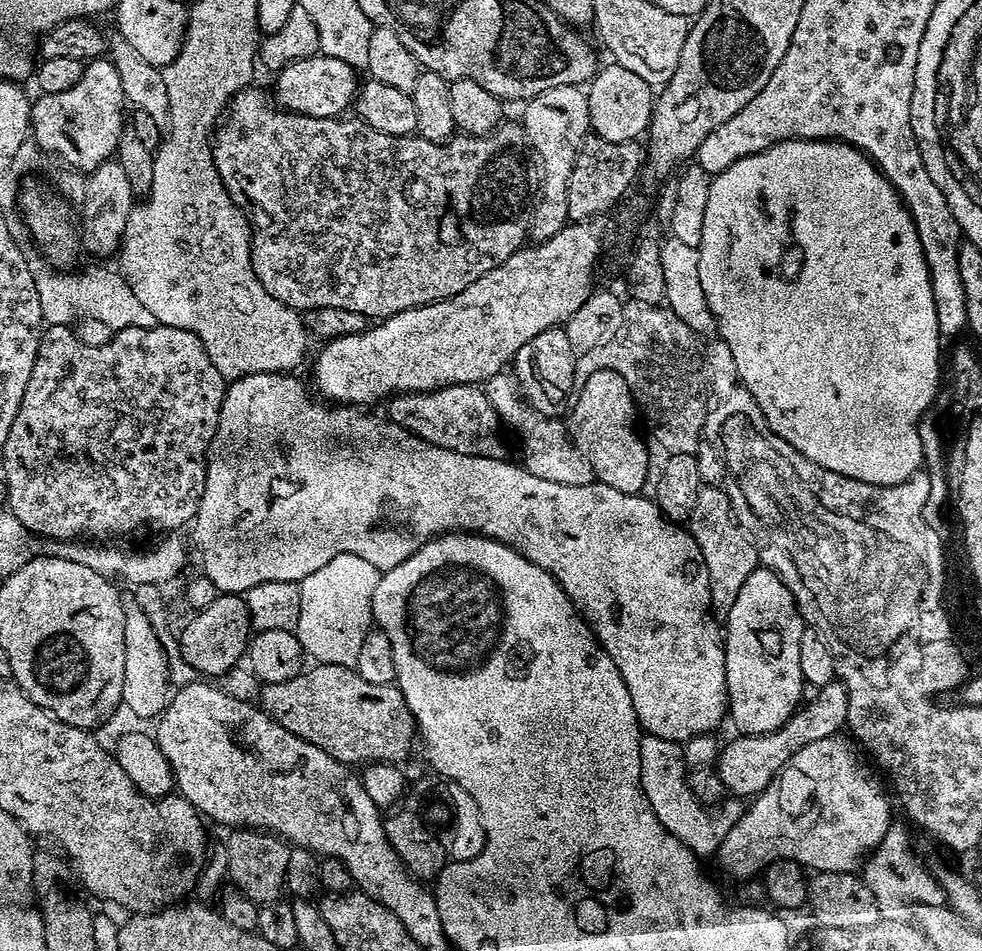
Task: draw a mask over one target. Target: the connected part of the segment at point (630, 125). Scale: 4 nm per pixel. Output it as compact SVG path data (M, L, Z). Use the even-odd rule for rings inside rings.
M615 62L601 67L592 77L586 88L588 105L590 106L591 131L601 136L606 142L636 142L648 131L652 122L652 106L654 103L653 85L642 82L634 70L626 70L626 66Z

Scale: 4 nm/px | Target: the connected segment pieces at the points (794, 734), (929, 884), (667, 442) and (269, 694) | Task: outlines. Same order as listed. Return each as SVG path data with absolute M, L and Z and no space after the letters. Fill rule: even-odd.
M833 682L820 689L816 700L797 708L796 713L776 732L765 736L737 735L736 740L725 743L714 767L729 793L732 791L736 796L755 798L784 769L788 759L802 750L802 746L810 746L810 742L818 742L818 738L843 733L847 723L848 691L844 684Z
M899 826L888 829L884 841L863 865L862 875L866 886L870 886L874 898L880 903L883 915L889 920L899 920L905 915L903 912L908 908L908 900L916 900L917 905L945 903L944 890L937 877L931 876L924 869L923 862L912 849L912 840L907 830Z
M629 299L624 305L624 323L623 332L612 343L603 344L600 347L590 350L582 356L582 368L585 373L597 372L598 370L610 370L617 372L624 379L626 386L630 386L630 394L632 401L636 403L639 415L642 417L642 424L648 427L648 432L665 448L668 456L677 456L678 454L693 454L704 436L704 423L706 422L706 414L708 413L708 385L706 383L706 367L705 353L702 351L701 337L697 336L694 330L690 330L690 326L686 326L686 322L682 322L682 318L678 318L678 314L674 314L666 306L644 305L640 301Z
M317 663L310 668L286 682L264 684L258 692L259 707L279 727L298 734L318 750L326 750L338 762L349 766L365 762L403 765L418 729L402 690L395 683L374 686L340 665Z

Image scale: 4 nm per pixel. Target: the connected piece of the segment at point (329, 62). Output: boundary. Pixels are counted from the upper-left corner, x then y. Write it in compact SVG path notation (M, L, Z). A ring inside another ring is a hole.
M317 54L314 56L307 56L306 58L302 58L301 60L294 60L291 64L284 65L283 68L280 69L279 72L275 73L274 80L276 80L276 96L274 92L274 100L277 105L285 112L296 112L299 116L313 116L314 118L330 118L331 116L339 117L341 114L347 113L344 112L353 107L356 94L358 91L358 79L356 80L356 76L358 76L357 69L352 68L351 65L346 62L342 62L342 58L330 58L329 56L323 54Z

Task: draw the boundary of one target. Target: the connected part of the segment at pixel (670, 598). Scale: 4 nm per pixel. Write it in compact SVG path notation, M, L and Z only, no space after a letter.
M269 374L266 376L242 376L239 380L233 380L227 385L224 401L222 402L222 410L218 418L218 430L216 436L212 439L212 446L208 450L208 469L206 470L206 482L204 483L204 493L200 495L200 505L194 517L194 525L196 524L196 540L194 536L194 548L197 552L200 551L200 560L204 563L202 568L203 575L208 576L213 582L217 591L220 594L247 594L252 587L261 586L268 582L284 582L297 583L307 578L308 575L314 574L330 562L336 555L346 554L349 552L352 555L357 555L358 558L364 558L366 562L370 562L380 570L381 573L388 572L394 566L398 566L402 562L406 562L408 558L420 549L427 541L433 538L439 538L445 534L475 534L477 537L483 537L485 540L497 540L506 546L510 546L515 552L521 552L530 562L534 562L534 566L540 566L542 570L546 570L554 577L562 586L562 590L570 598L570 602L575 606L576 611L583 616L588 627L591 628L593 634L596 635L596 640L606 650L606 654L610 654L610 658L614 662L614 666L618 666L618 674L622 674L622 682L626 682L626 690L630 690L630 698L634 702L634 710L636 716L640 719L640 727L647 735L657 736L658 738L666 738L667 740L675 740L683 742L693 740L695 736L706 736L715 733L716 727L720 723L725 723L726 713L728 710L728 687L726 686L726 670L724 669L724 641L722 639L721 629L716 629L718 623L717 617L712 610L712 599L710 598L710 578L708 571L704 568L703 563L699 559L687 556L680 549L680 544L676 541L676 532L673 521L668 520L660 508L651 499L647 500L647 495L637 494L622 494L618 490L614 490L610 486L593 482L586 486L566 486L562 482L546 482L542 478L538 478L534 474L530 474L524 469L523 463L516 462L511 464L508 458L497 458L495 456L471 456L470 454L458 454L454 450L446 450L440 446L434 446L430 442L424 441L422 438L408 432L402 425L391 422L388 418L379 420L376 416L367 416L367 411L361 410L356 406L333 406L331 403L325 402L323 399L317 398L311 391L310 393L304 389L304 384L300 380L295 380L295 375L292 374Z

